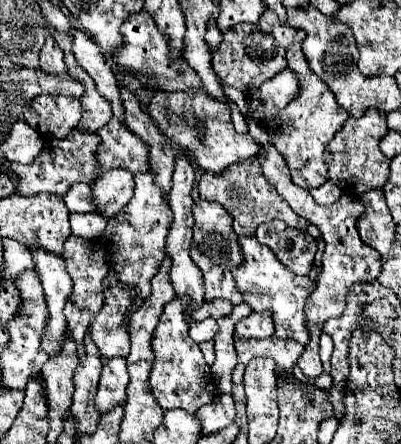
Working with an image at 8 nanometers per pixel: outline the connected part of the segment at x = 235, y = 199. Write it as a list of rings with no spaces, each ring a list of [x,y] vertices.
[[[249,157],[241,163],[233,163],[233,167],[225,169],[223,173],[211,173],[205,171],[199,179],[199,197],[207,199],[207,201],[217,201],[225,207],[225,211],[229,211],[229,215],[233,217],[233,231],[237,235],[255,235],[255,229],[261,223],[271,223],[275,219],[285,221],[289,227],[295,229],[307,229],[309,221],[299,217],[277,193],[277,189],[263,177],[263,171],[259,167],[257,157]]]

